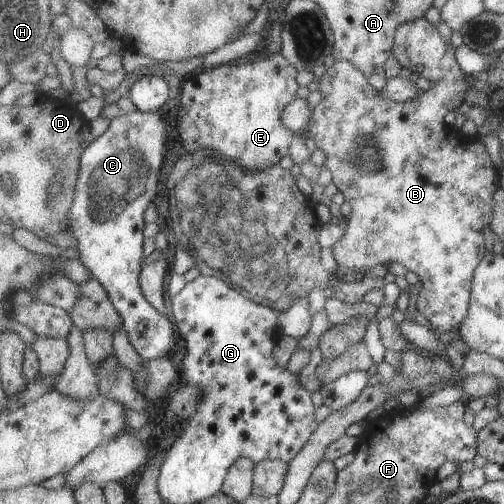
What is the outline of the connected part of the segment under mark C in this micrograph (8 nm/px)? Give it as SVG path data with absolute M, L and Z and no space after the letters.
M137 109L114 116L107 132L82 155L75 199L67 216L67 231L77 238L78 261L107 290L123 318L123 329L143 362L170 357L177 342L176 322L155 309L140 282L146 258L145 210L157 196L157 180L171 132L171 122L159 112Z

